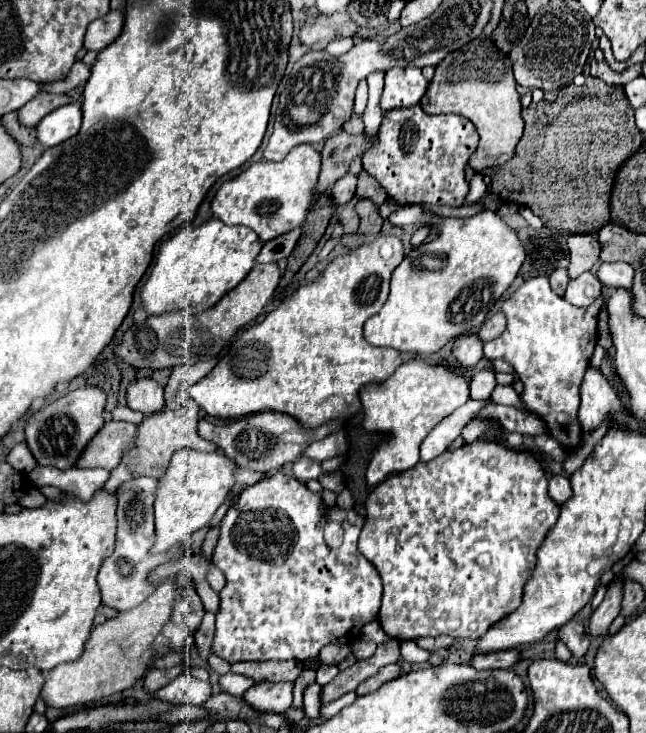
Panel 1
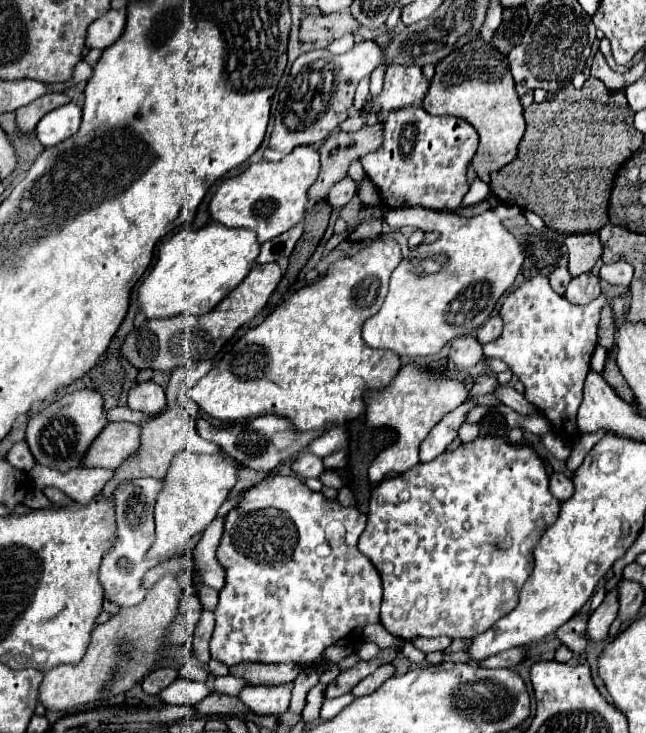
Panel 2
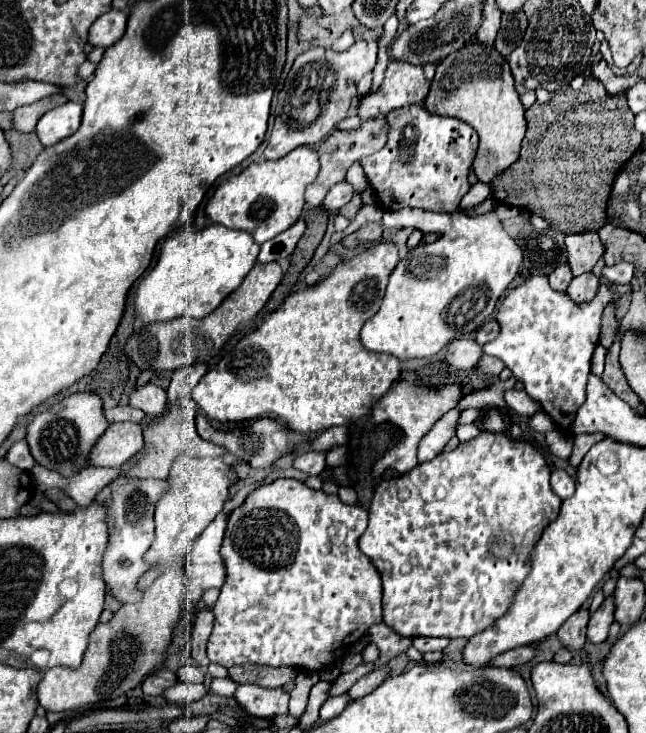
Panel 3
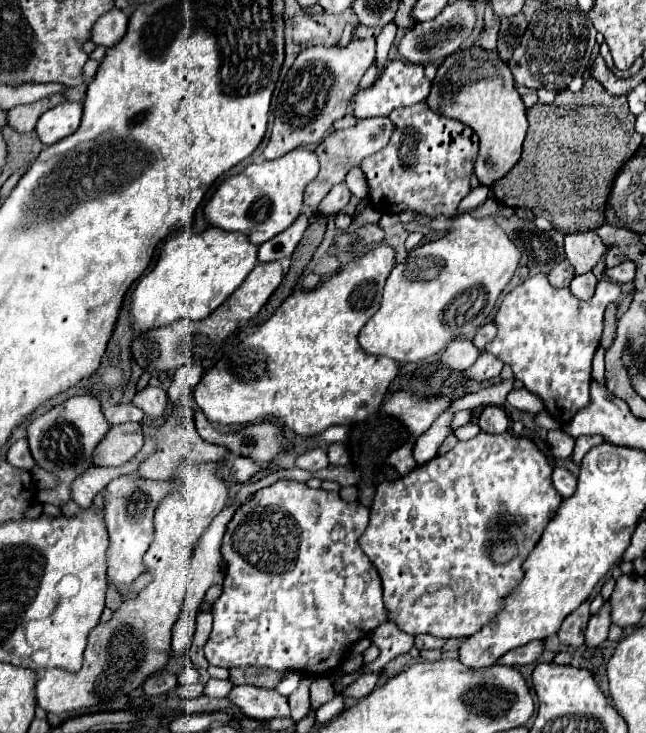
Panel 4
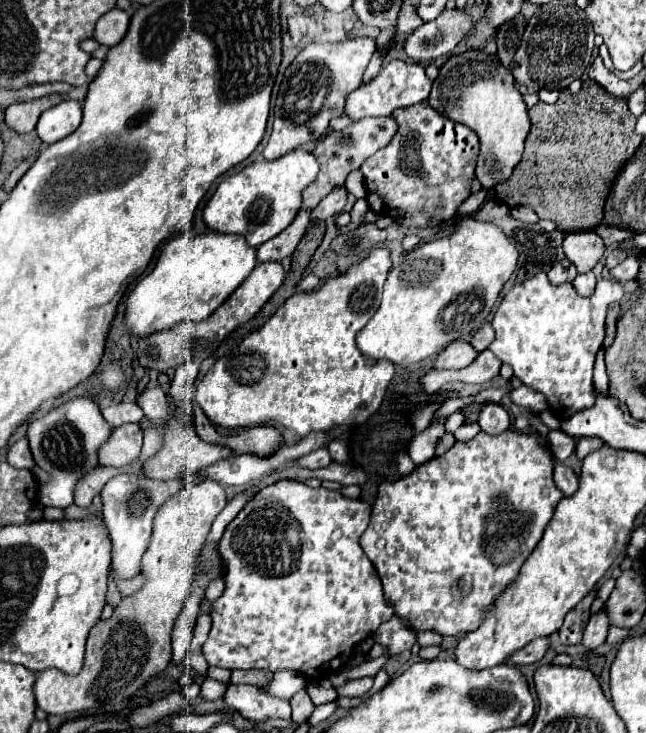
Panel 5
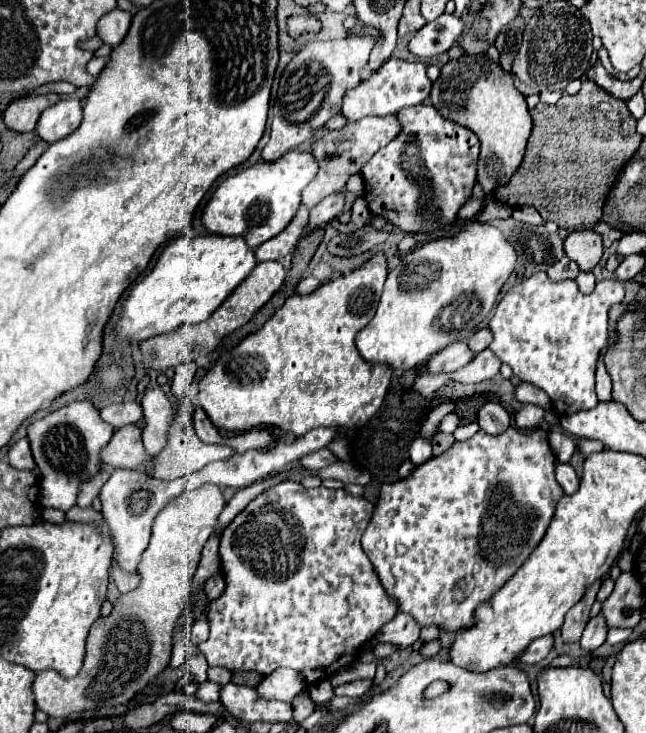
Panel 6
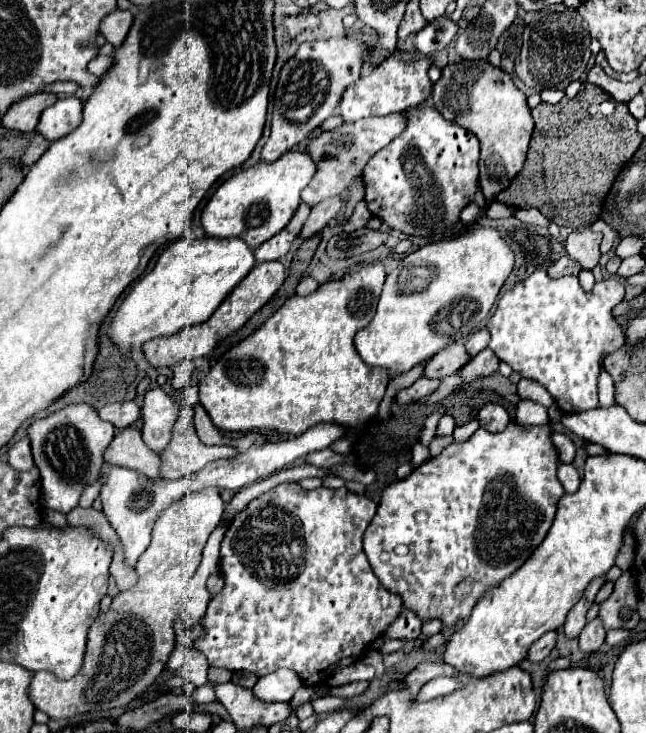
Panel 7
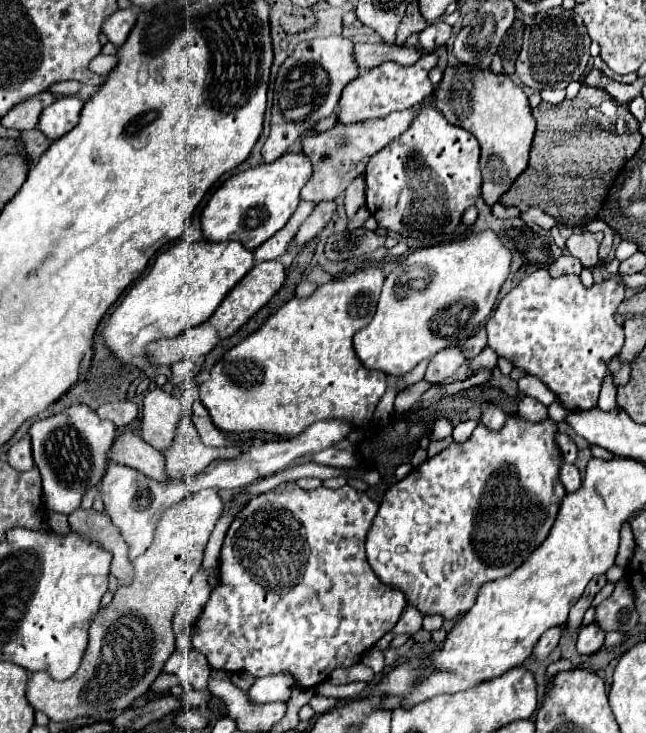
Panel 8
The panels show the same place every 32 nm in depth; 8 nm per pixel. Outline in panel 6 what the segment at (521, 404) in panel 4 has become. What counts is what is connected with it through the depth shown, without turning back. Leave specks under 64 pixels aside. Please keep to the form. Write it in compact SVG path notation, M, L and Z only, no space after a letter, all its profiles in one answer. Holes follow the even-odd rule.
M520 384L514 392L514 398L520 402L520 404L534 404L534 406L540 406L544 410L550 410L550 404L548 404L548 396L544 396L544 392L540 392L540 388L532 388L532 384Z

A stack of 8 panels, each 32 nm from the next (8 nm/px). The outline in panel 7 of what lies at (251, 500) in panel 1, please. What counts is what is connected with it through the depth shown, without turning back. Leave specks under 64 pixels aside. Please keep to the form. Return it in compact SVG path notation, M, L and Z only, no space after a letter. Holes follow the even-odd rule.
M298 482L278 484L276 488L264 492L256 500L252 500L242 512L238 512L234 516L232 524L226 528L224 540L220 546L220 574L224 578L224 588L220 594L216 594L210 600L206 616L202 618L202 622L208 630L206 638L196 642L196 648L208 658L208 664L218 666L218 668L226 668L232 672L246 670L246 672L254 672L258 676L272 674L278 668L290 668L304 680L306 686L316 686L320 682L324 682L330 676L330 672L336 668L336 664L340 664L342 660L346 660L346 664L358 660L362 650L374 638L378 638L388 628L388 624L394 622L396 616L402 612L402 600L394 594L388 594L388 590L378 582L378 578L372 572L372 566L364 554L364 548L362 548L362 536L364 536L364 530L368 528L374 512L376 512L376 504L372 500L368 500L366 496L352 494L346 488L330 490L330 488L320 486L316 490L304 490Z

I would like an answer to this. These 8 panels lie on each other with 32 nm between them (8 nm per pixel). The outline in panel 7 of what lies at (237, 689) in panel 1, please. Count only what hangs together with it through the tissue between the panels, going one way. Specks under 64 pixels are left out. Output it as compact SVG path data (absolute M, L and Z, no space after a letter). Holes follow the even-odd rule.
M204 684L200 688L196 688L194 692L194 700L196 702L214 702L216 700L216 692L214 692L214 684Z

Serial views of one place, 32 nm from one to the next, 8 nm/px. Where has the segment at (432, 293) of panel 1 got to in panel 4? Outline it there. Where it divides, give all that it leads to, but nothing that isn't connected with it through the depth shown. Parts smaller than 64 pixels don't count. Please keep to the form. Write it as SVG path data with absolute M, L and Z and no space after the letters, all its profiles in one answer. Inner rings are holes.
M460 212L452 217L438 216L448 234L416 246L404 262L394 266L380 310L360 330L358 340L366 352L390 356L396 362L416 362L444 350L454 338L472 340L514 276L522 254L496 224L496 218L472 218Z

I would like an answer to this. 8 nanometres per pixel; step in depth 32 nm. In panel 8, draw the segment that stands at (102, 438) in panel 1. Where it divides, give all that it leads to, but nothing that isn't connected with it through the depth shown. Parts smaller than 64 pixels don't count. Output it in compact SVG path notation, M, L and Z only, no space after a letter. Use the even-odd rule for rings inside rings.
M134 430L122 432L114 440L112 448L108 450L108 460L140 470L154 480L168 480L164 476L164 456L152 446L148 446Z

